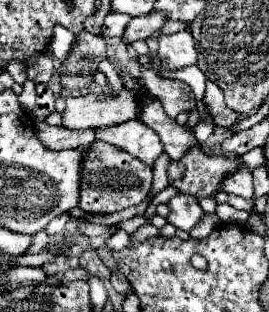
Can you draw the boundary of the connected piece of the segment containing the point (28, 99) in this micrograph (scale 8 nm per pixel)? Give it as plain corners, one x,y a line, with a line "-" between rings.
30,79
24,83
24,91
22,91
22,95
20,95
18,99
20,99
20,105
22,105
22,109
26,109
26,111
32,111
32,107
34,107
34,101
36,101
36,85
34,85

